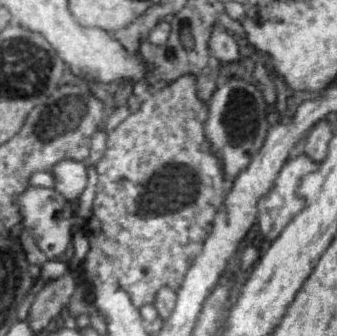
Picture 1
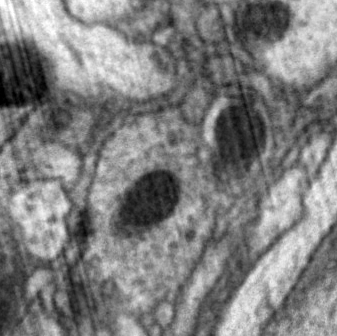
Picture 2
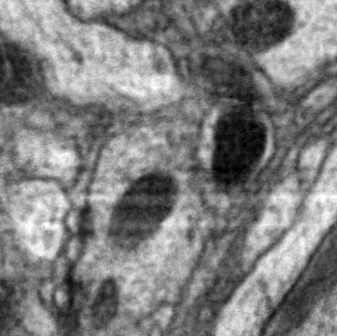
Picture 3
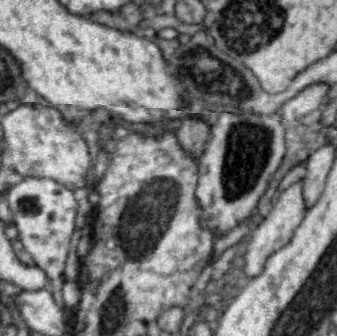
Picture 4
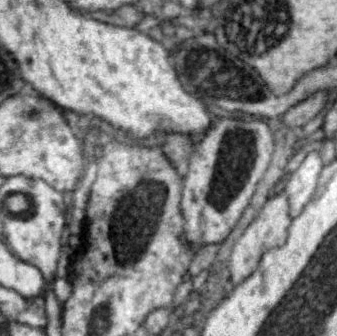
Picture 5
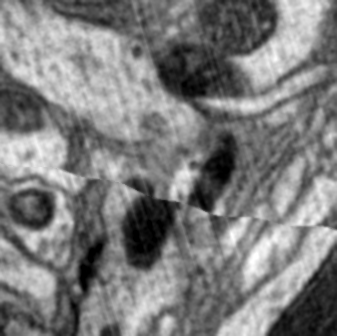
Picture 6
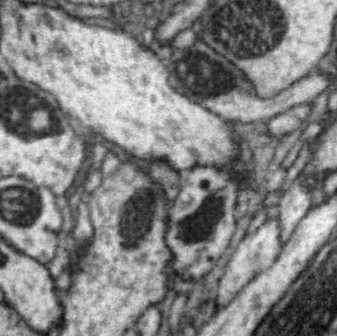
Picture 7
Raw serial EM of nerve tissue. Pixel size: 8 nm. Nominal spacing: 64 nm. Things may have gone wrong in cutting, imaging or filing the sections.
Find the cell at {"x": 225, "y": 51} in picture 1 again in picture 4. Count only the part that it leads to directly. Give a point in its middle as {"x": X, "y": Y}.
{"x": 191, "y": 10}

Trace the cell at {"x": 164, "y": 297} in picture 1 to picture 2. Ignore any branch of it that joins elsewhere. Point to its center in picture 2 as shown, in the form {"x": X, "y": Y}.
{"x": 164, "y": 315}

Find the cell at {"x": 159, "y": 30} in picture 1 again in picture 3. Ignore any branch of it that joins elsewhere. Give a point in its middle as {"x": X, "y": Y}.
{"x": 171, "y": 36}

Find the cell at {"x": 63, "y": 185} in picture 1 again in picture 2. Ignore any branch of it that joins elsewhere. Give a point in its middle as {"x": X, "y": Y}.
{"x": 52, "y": 162}

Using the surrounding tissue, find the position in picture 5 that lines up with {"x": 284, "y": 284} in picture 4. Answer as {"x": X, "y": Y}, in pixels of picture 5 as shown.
{"x": 274, "y": 283}

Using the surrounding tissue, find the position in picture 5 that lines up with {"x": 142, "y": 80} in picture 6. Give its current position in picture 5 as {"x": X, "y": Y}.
{"x": 155, "y": 83}

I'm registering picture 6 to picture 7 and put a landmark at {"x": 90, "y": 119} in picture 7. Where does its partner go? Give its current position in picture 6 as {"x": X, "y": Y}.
{"x": 77, "y": 116}

